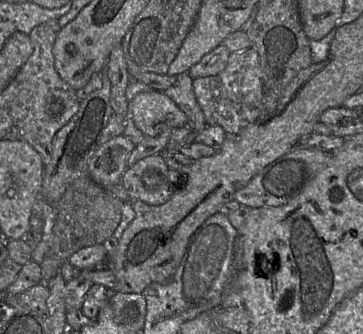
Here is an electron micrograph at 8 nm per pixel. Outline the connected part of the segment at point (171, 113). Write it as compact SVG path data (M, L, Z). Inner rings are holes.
M157 90L137 94L129 102L129 117L144 135L151 137L188 125L185 113L164 92Z

